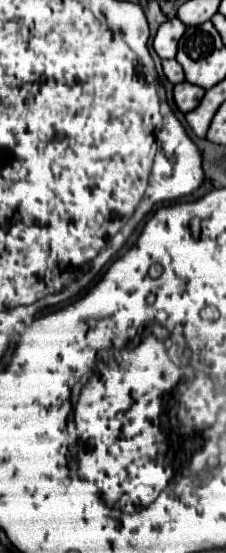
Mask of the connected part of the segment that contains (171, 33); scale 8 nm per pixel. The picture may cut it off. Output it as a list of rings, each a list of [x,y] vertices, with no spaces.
[[[173,17],[169,21],[165,21],[155,39],[153,39],[153,49],[155,53],[161,57],[161,59],[175,59],[175,53],[177,53],[177,43],[181,39],[181,35],[185,33],[185,25]]]

